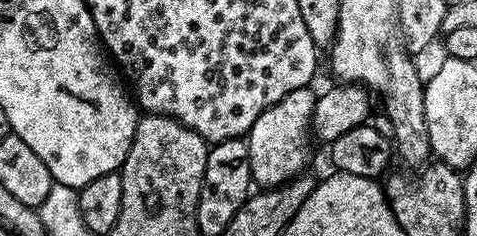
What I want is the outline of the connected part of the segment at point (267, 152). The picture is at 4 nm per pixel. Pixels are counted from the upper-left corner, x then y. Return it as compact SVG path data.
M311 88L290 91L286 99L274 103L254 123L246 135L250 151L250 171L257 186L284 185L291 177L299 177L308 165L308 141L312 132L312 112L317 94Z

